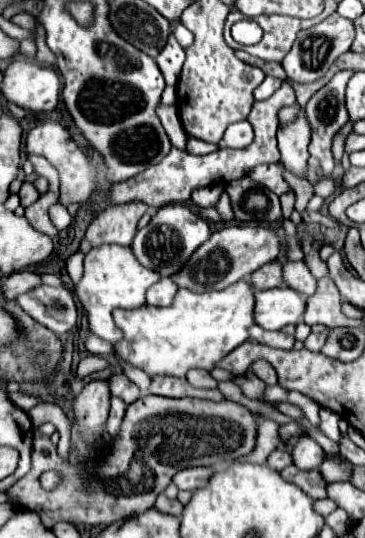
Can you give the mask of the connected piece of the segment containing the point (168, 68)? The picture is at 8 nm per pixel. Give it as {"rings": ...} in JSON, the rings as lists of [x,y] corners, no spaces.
{"rings":[[[170,35],[170,43],[166,45],[166,49],[162,51],[162,55],[158,55],[156,63],[166,79],[166,85],[174,85],[178,75],[180,75],[182,66],[185,61],[185,50],[178,45],[178,41]]]}

